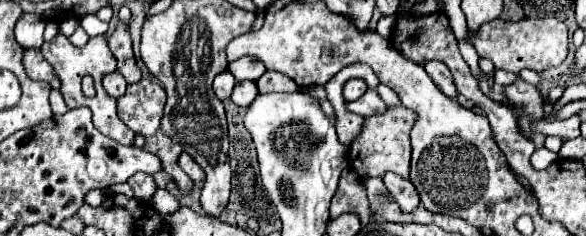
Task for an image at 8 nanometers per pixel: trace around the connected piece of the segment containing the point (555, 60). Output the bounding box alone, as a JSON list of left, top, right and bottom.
[468,19,568,73]

